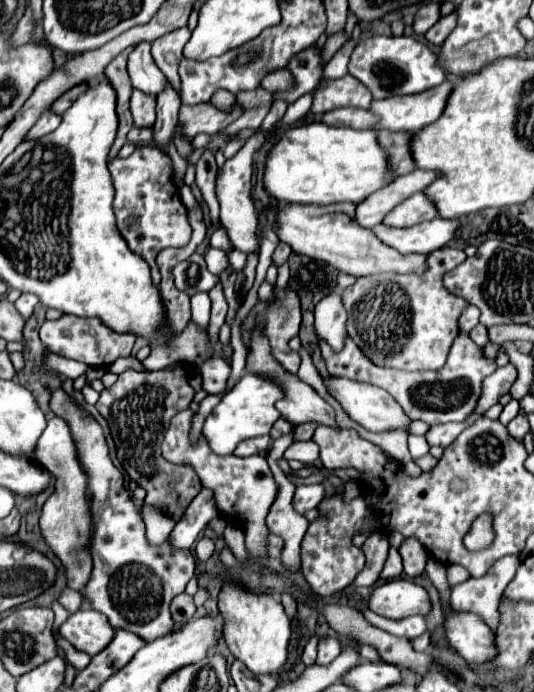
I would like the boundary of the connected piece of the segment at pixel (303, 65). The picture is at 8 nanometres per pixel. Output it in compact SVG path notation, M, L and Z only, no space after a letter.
M310 48L306 52L300 52L298 56L294 56L294 60L288 64L288 68L296 76L296 86L290 92L274 94L274 98L284 98L288 102L294 102L302 94L306 94L306 92L310 92L310 90L314 90L318 86L320 76L322 76L320 50L318 48Z

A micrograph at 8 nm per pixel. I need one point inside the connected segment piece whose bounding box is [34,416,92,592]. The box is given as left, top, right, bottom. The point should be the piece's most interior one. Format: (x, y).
(65, 523)

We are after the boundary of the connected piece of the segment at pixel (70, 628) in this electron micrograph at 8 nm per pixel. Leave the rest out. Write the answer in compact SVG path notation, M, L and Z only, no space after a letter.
M80 608L60 626L60 636L76 650L96 656L114 638L114 628L104 614L92 608Z

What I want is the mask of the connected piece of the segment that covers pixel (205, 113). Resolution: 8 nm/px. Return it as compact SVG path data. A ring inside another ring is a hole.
M196 104L196 106L182 106L180 108L180 122L178 128L182 136L192 142L196 134L218 134L222 128L226 128L230 122L234 122L242 114L240 106L236 104L232 114L224 114L216 110L212 104Z

